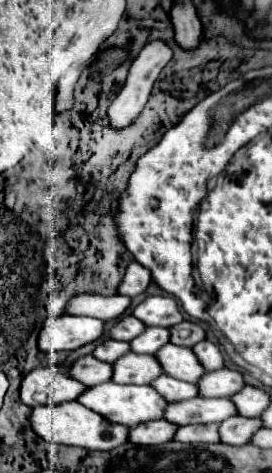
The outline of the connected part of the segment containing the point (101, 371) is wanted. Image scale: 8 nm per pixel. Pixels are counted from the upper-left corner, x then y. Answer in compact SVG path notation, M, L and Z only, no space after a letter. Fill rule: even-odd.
M84 355L70 365L70 377L84 383L86 387L110 381L110 373L112 373L112 365L98 361L92 355Z

